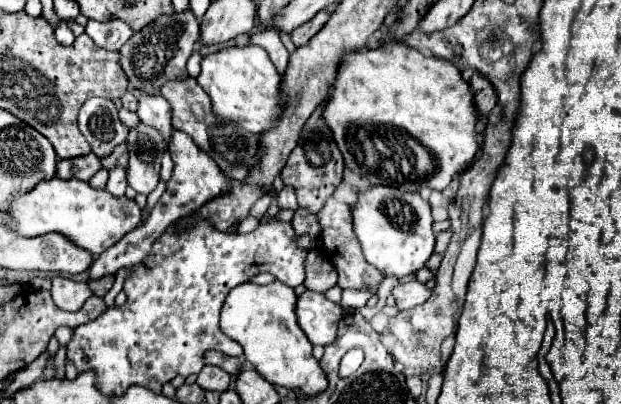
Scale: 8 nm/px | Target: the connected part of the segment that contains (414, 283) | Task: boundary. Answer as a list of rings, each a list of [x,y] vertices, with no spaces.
[[[410,280],[410,282],[400,282],[396,288],[394,288],[394,300],[396,300],[396,306],[400,310],[404,308],[414,308],[414,306],[420,306],[424,304],[428,298],[430,298],[430,290],[418,282],[418,280]]]

